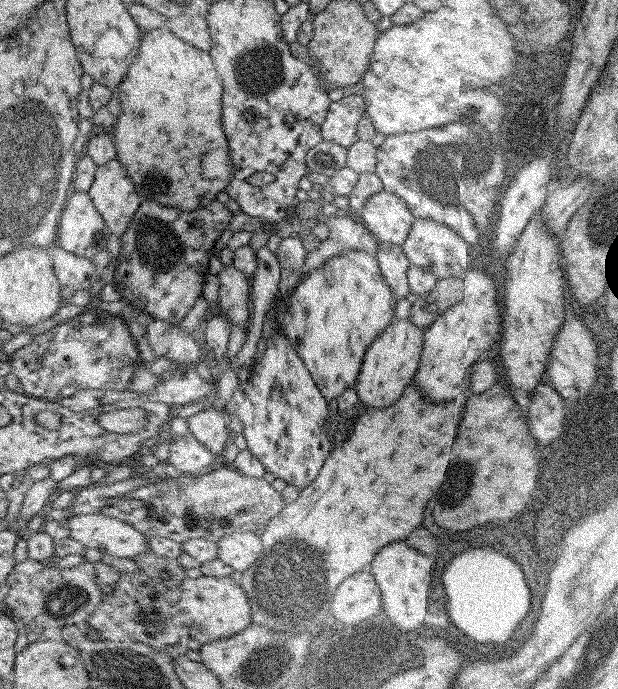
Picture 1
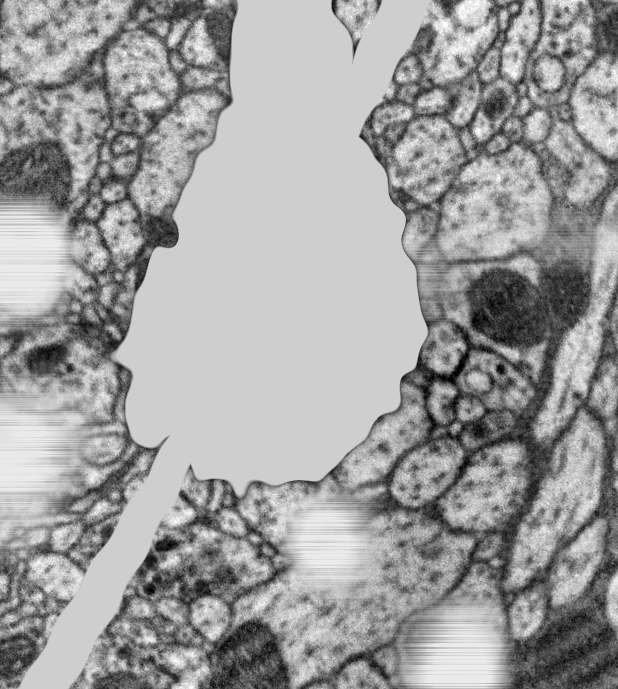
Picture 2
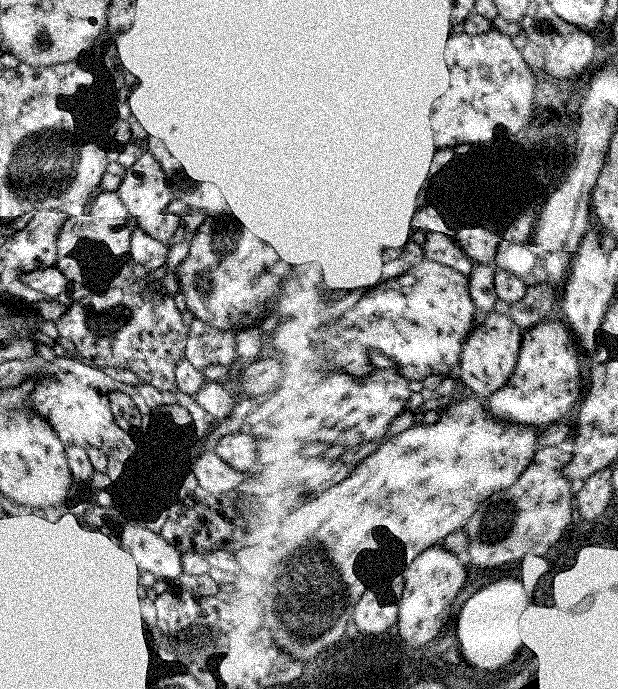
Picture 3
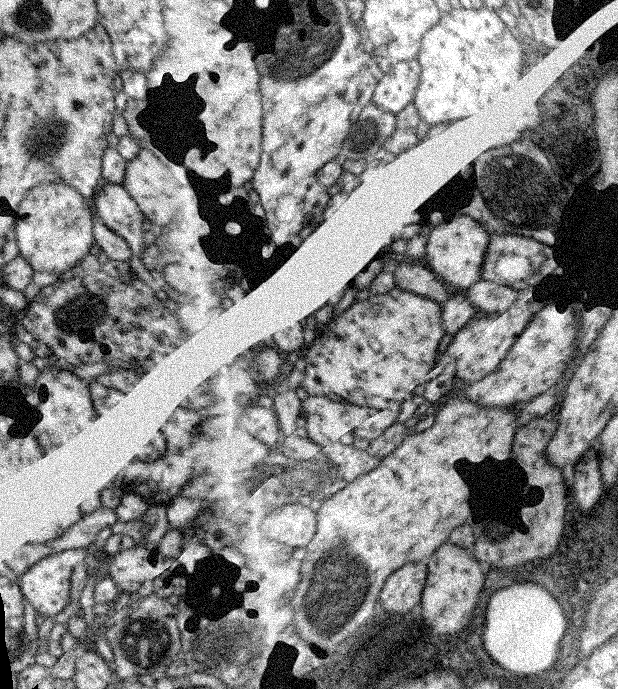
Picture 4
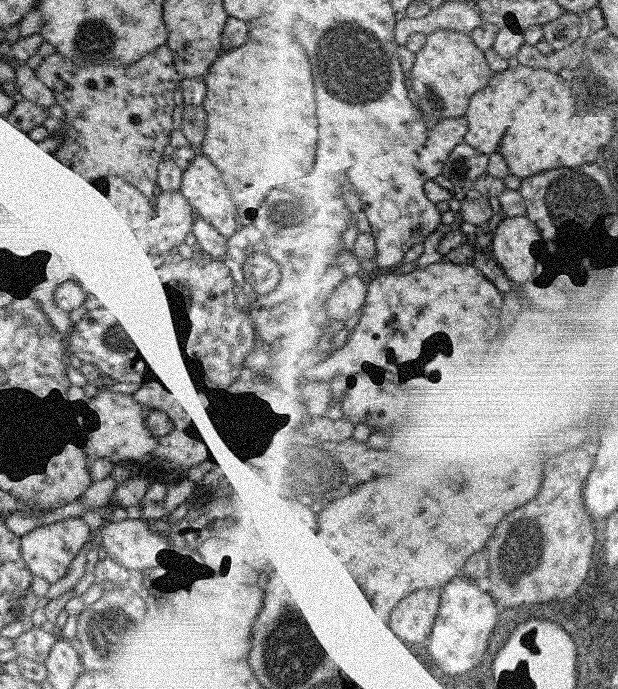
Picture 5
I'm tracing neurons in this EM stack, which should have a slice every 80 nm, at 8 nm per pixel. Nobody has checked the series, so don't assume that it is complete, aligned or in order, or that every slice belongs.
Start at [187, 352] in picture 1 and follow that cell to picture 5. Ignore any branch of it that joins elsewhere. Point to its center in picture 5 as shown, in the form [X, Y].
[273, 323]

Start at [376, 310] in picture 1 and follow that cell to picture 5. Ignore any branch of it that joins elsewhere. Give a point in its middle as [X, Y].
[435, 326]

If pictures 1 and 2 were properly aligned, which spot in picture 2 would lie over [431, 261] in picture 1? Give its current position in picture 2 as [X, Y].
[485, 393]

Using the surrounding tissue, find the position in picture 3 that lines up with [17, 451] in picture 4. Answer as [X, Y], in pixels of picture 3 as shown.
[42, 440]

